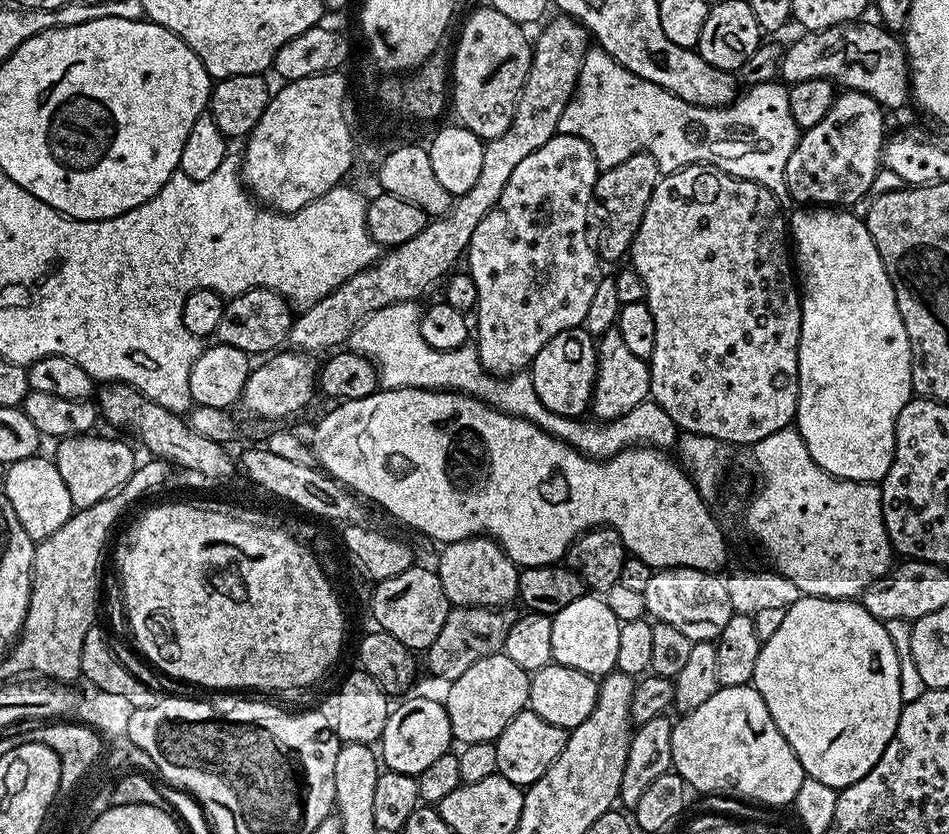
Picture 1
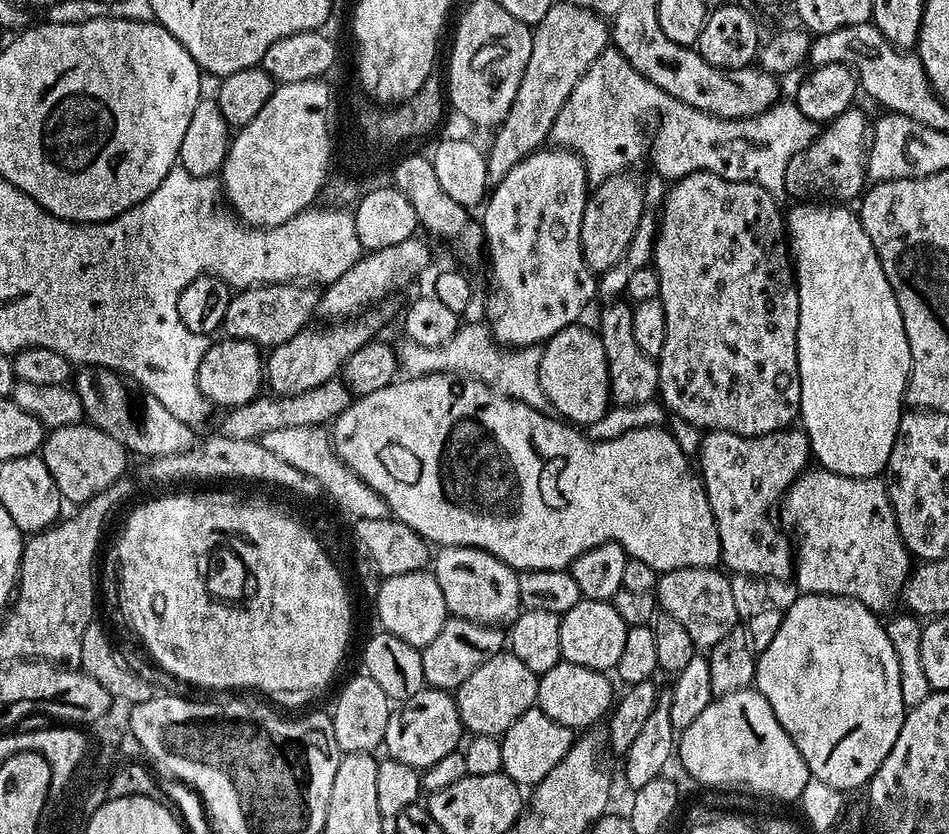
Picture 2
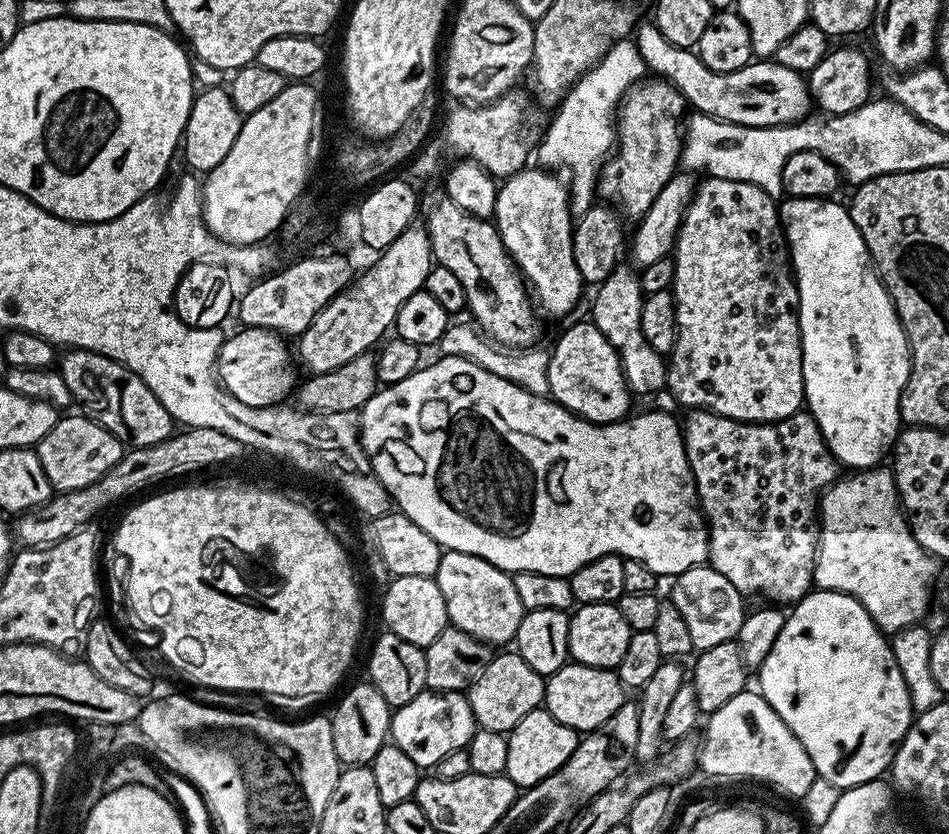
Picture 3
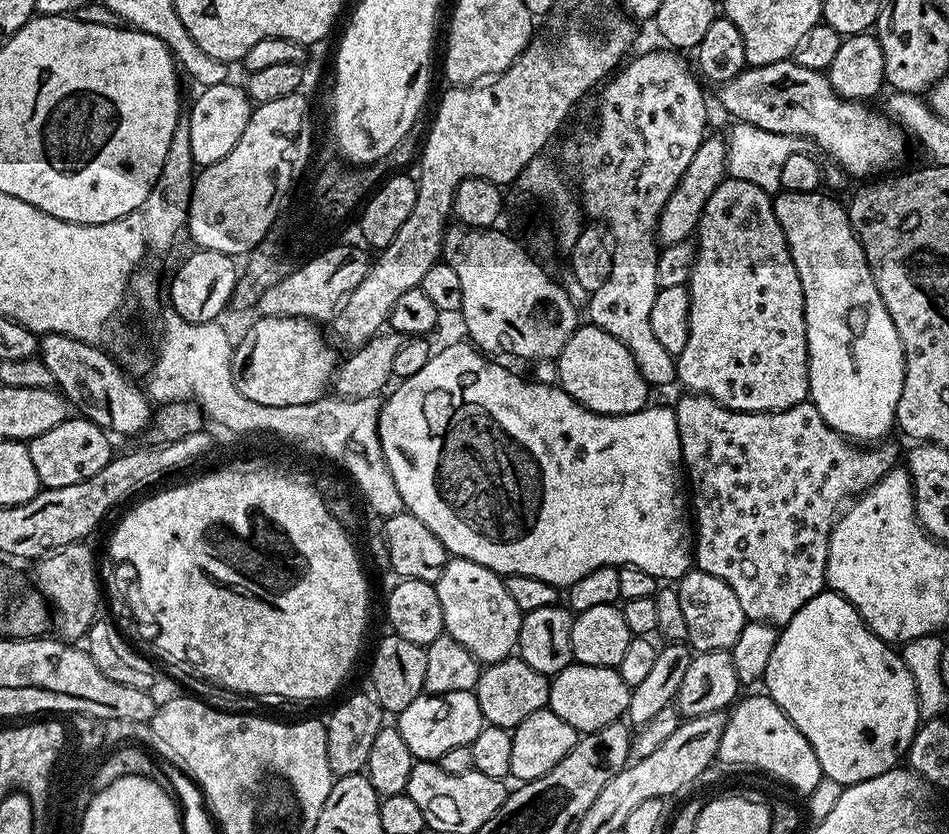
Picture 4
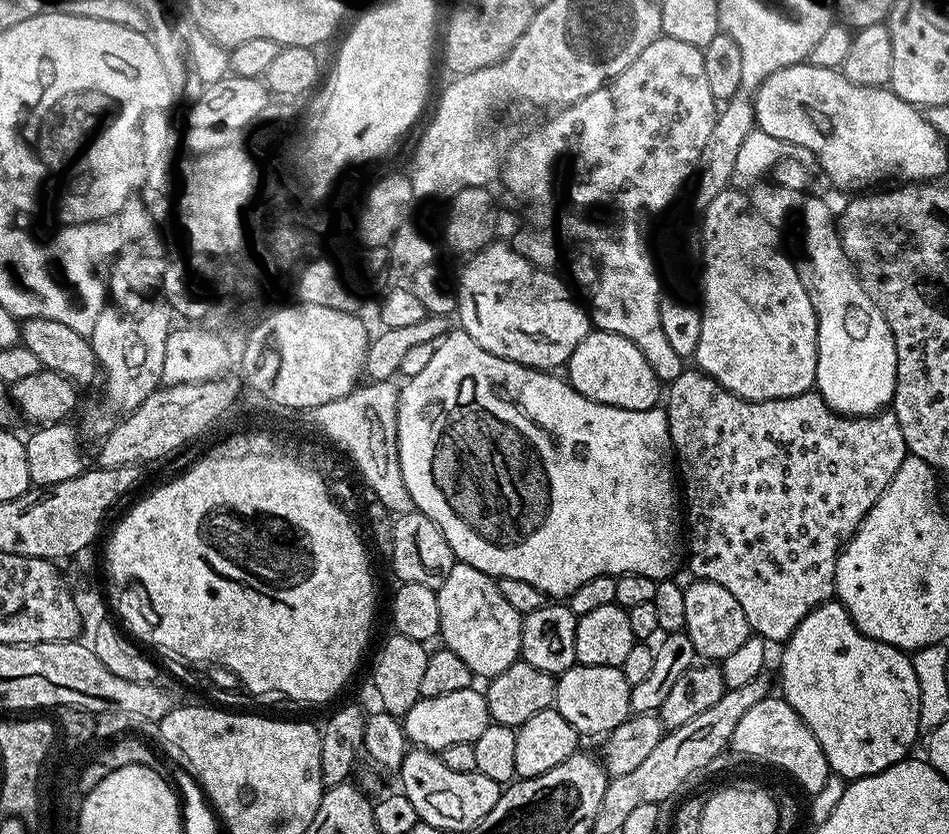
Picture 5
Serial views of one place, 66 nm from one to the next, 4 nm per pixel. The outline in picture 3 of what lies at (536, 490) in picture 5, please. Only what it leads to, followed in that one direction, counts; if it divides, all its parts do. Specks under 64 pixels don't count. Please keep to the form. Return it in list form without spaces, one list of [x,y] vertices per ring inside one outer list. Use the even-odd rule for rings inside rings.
[[[467,355],[444,356],[441,360],[434,361],[433,364],[427,364],[425,363],[417,368],[414,374],[410,374],[410,378],[402,378],[402,382],[394,382],[381,387],[364,403],[363,408],[358,413],[358,435],[360,447],[363,448],[364,455],[368,457],[369,469],[382,482],[384,489],[388,491],[391,503],[399,511],[405,512],[414,522],[418,522],[418,526],[422,526],[422,530],[426,530],[426,534],[430,534],[430,538],[434,538],[439,542],[441,549],[450,552],[461,552],[462,554],[474,554],[509,574],[513,572],[533,572],[534,574],[550,574],[551,576],[563,576],[565,578],[570,578],[582,566],[594,562],[594,558],[602,558],[603,556],[622,556],[625,560],[637,560],[642,562],[642,566],[646,566],[658,578],[664,578],[664,576],[675,578],[682,575],[686,570],[708,564],[708,525],[704,522],[704,514],[701,512],[696,498],[696,483],[694,482],[694,474],[690,470],[690,462],[686,458],[684,434],[679,419],[675,420],[668,412],[644,412],[641,416],[632,414],[625,419],[616,420],[613,424],[592,424],[589,420],[583,420],[581,416],[575,416],[573,412],[566,410],[561,404],[556,403],[555,400],[548,396],[530,394],[525,388],[519,388],[517,384],[510,382],[504,376],[494,374],[489,368],[483,368],[482,365],[475,364],[474,361],[468,359]]]

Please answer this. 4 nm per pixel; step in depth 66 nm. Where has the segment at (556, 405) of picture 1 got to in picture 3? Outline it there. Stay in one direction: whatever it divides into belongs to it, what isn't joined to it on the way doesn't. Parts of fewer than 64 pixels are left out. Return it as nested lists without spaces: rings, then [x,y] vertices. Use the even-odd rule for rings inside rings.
[[[572,324],[557,338],[556,345],[551,345],[548,353],[548,396],[592,424],[613,424],[629,415],[633,393],[628,391],[614,346],[606,342],[596,324]]]

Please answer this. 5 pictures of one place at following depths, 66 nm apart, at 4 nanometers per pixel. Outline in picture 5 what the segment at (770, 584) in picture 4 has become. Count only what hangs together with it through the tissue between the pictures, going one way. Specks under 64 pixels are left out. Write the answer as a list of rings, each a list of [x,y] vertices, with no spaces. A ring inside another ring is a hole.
[[[685,370],[679,378],[667,385],[666,411],[674,460],[678,465],[678,480],[682,485],[682,504],[686,509],[686,568],[688,564],[695,579],[709,580],[730,590],[738,606],[742,606],[748,627],[755,635],[763,636],[768,642],[787,642],[794,630],[798,630],[806,614],[814,611],[819,604],[826,604],[833,599],[836,591],[836,560],[848,539],[860,529],[860,524],[874,502],[882,498],[894,474],[898,474],[898,466],[902,466],[905,456],[909,455],[906,438],[902,438],[902,426],[898,426],[898,418],[891,410],[878,412],[875,416],[841,416],[815,390],[803,392],[794,398],[762,402],[743,400],[732,392],[718,390],[716,381],[699,370]]]

